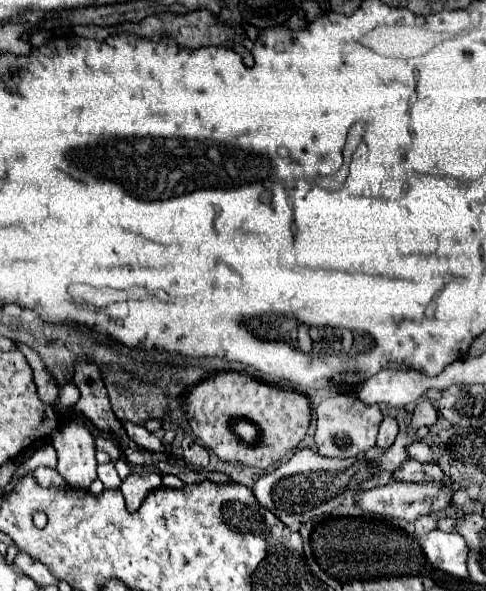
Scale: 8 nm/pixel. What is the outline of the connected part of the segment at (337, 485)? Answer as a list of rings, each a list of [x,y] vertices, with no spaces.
[[[421,400],[415,408],[415,416],[411,420],[409,432],[399,432],[395,444],[389,450],[377,450],[375,446],[369,452],[355,458],[325,458],[311,450],[297,450],[289,458],[289,462],[277,466],[267,476],[261,476],[255,482],[253,494],[261,502],[261,506],[271,510],[285,526],[297,528],[299,522],[303,524],[313,516],[327,514],[329,510],[341,506],[345,500],[349,500],[351,496],[363,490],[391,482],[393,470],[401,466],[405,458],[409,458],[405,454],[405,446],[413,442],[415,430],[425,424],[435,424],[435,420],[437,420],[437,410],[433,408],[433,404],[429,400]]]

